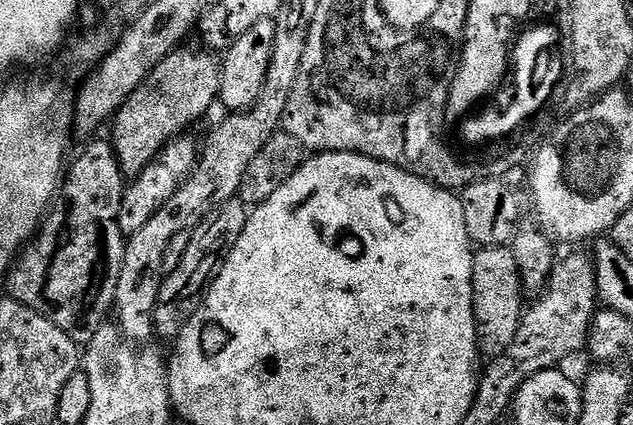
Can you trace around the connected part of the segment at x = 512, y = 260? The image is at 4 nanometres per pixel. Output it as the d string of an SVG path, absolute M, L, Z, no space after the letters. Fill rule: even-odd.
M485 247L472 257L472 308L476 314L476 337L481 352L492 361L505 355L524 322L524 281L516 254L508 247Z

